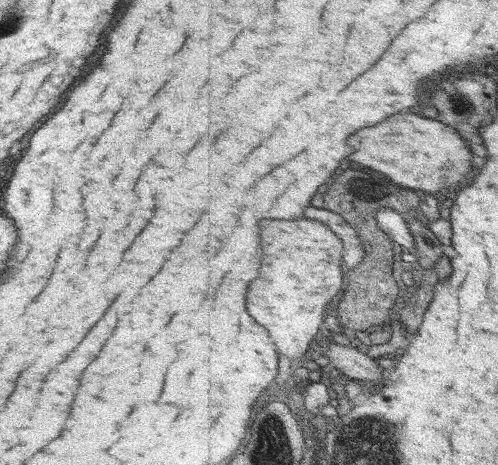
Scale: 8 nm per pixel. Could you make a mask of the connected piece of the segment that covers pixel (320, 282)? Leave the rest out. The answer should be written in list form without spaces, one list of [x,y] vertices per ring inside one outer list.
[[[261,220],[261,244],[265,250],[263,270],[261,276],[251,284],[249,314],[259,324],[265,324],[265,328],[269,328],[269,334],[273,336],[273,342],[277,344],[281,354],[289,359],[302,360],[321,330],[327,306],[343,288],[341,240],[335,236],[333,228],[327,228],[325,224],[315,220]]]

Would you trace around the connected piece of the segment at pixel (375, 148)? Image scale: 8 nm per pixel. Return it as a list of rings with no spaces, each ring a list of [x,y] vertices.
[[[397,114],[373,128],[359,130],[349,138],[349,144],[357,148],[349,156],[351,160],[382,173],[402,188],[439,192],[451,188],[453,182],[471,178],[473,172],[473,154],[467,142],[453,128],[447,128],[447,124],[417,114]]]

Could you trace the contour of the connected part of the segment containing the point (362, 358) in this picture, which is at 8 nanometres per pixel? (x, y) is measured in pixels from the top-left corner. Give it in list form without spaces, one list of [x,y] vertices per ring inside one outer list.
[[[330,340],[328,349],[323,355],[335,369],[351,378],[371,383],[386,380],[388,371],[379,366],[375,358],[369,358],[367,354],[354,349],[353,346],[337,344]]]

